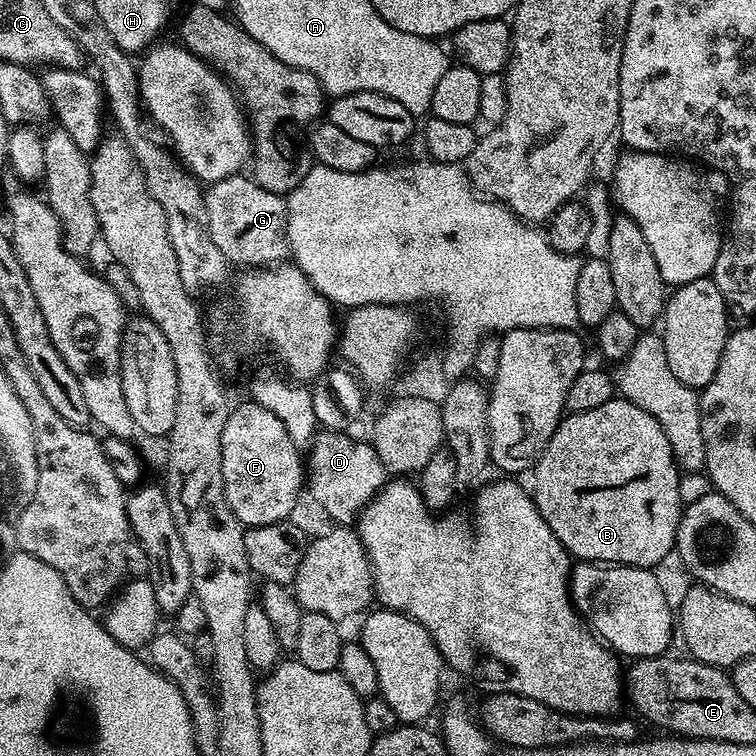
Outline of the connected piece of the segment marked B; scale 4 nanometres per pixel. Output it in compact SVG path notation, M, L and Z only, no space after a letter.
M614 398L594 410L565 415L561 419L560 425L554 430L550 442L544 448L544 453L536 461L534 465L535 472L536 492L534 488L534 499L536 508L540 512L540 517L550 526L550 530L554 530L558 542L562 542L562 546L567 550L569 557L580 562L599 562L609 566L655 569L656 564L662 563L668 555L670 557L673 555L676 547L676 531L680 525L682 511L682 503L680 504L680 479L682 479L682 473L676 467L676 460L672 456L672 447L662 430L662 426L654 417L646 414L646 410L634 406L626 399Z

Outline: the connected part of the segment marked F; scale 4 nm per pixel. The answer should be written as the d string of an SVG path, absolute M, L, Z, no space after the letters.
M245 402L231 409L222 430L222 482L230 510L245 526L287 521L306 484L301 449L290 442L286 426L262 406Z

